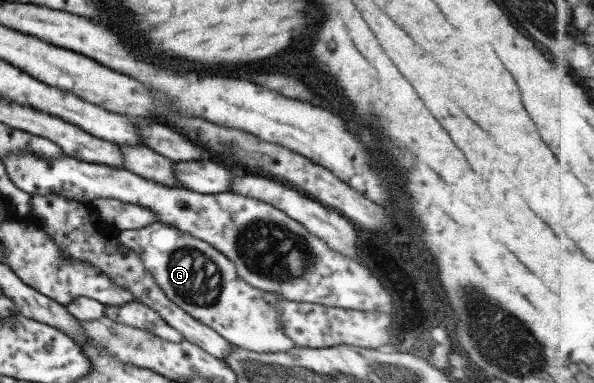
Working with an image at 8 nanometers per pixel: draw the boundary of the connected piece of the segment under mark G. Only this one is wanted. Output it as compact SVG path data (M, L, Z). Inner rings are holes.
M158 221L146 224L144 227L119 230L117 238L120 244L138 255L144 269L155 279L154 283L174 305L183 309L202 325L213 329L228 343L258 353L285 352L296 347L279 325L275 311L277 294L250 287L236 275L235 265L208 243Z

